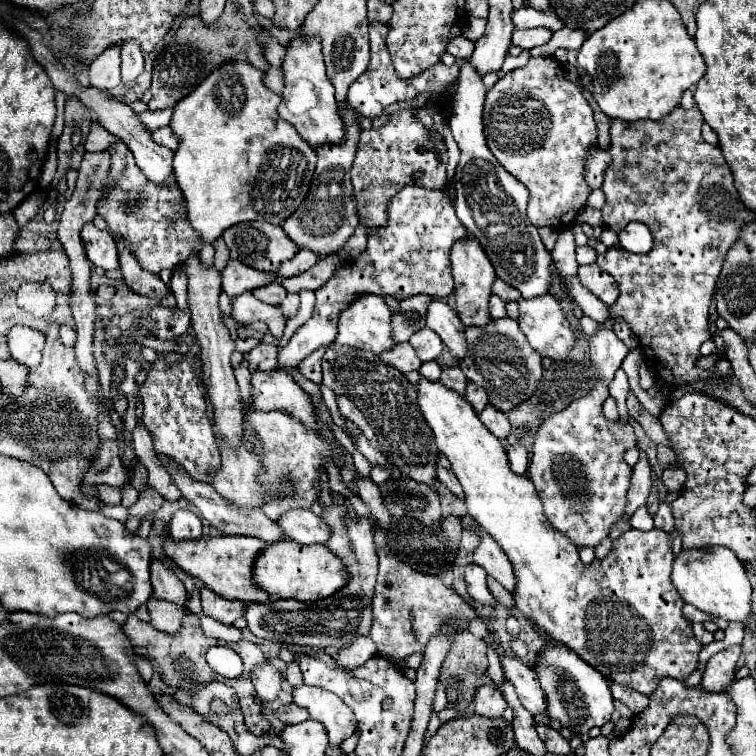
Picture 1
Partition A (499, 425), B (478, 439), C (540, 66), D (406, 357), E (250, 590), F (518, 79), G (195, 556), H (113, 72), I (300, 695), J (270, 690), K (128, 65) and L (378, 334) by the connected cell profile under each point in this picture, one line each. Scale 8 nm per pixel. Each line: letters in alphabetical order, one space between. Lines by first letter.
A
B
C F
D
E G
H
I
J
K
L

